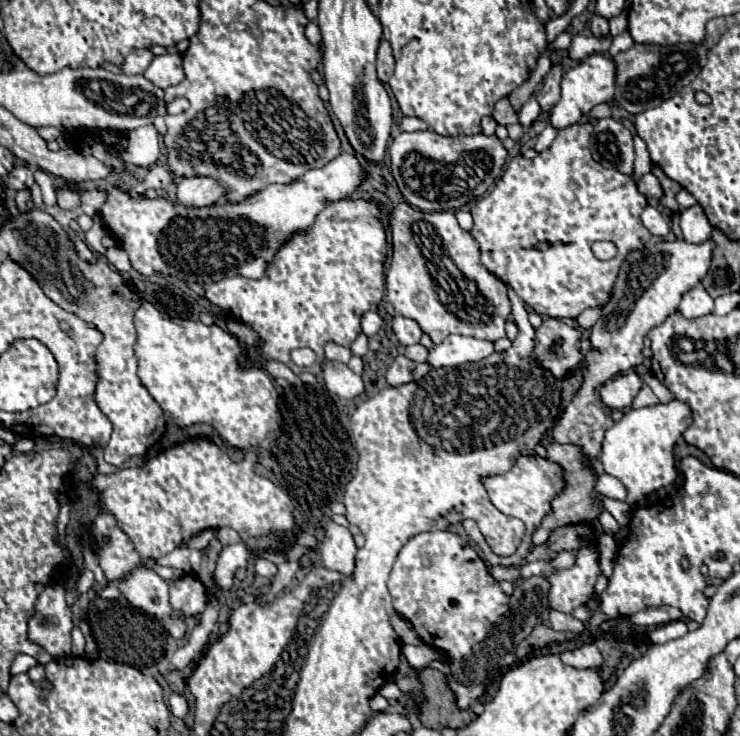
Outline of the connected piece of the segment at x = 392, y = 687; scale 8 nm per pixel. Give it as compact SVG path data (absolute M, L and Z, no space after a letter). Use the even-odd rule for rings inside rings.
M388 682L386 686L382 686L382 688L378 690L378 694L384 696L386 700L400 700L400 698L402 698L402 692L400 692L400 688L398 688L394 682Z

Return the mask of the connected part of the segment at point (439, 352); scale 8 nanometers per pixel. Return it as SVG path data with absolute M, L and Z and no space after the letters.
M450 334L442 344L428 350L428 364L432 368L460 366L466 362L480 362L494 352L494 344L488 340L468 338L460 334Z

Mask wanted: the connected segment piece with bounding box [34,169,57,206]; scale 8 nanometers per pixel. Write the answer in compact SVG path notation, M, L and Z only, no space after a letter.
M37 169L34 173L34 178L42 191L44 205L55 206L57 199L51 176L47 172Z

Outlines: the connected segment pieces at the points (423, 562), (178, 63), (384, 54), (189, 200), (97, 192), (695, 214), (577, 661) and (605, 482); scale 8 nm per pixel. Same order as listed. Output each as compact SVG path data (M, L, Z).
M446 530L422 532L404 544L392 566L388 590L392 596L394 610L406 620L410 620L410 624L426 644L442 648L452 660L460 660L470 654L472 646L482 642L490 632L490 626L494 626L494 622L498 622L508 610L508 596L490 576L484 560L468 544L464 544L458 534Z
M166 54L166 56L156 56L144 76L156 84L158 88L168 88L184 80L184 70L182 70L182 56L180 54Z
M380 40L380 48L378 48L378 78L382 82L388 82L388 78L394 72L394 56L392 56L392 48L386 40Z
M182 178L178 182L178 202L182 206L212 206L222 200L224 188L214 178Z
M94 188L94 190L90 190L90 192L84 192L80 200L82 200L82 204L80 204L82 212L88 214L88 216L96 216L96 214L100 212L102 204L106 202L106 190Z
M694 204L690 208L680 210L680 228L682 228L684 240L694 242L694 244L708 240L710 232L712 232L712 226L708 224L706 214L700 204Z
M594 642L584 644L584 646L580 646L576 650L570 650L570 652L562 652L560 658L562 658L564 664L576 666L576 668L602 668L604 666L602 654L598 652Z
M598 472L596 492L606 496L606 498L614 498L614 500L626 498L626 486L622 486L622 482L618 482L614 476L610 476L606 472Z

